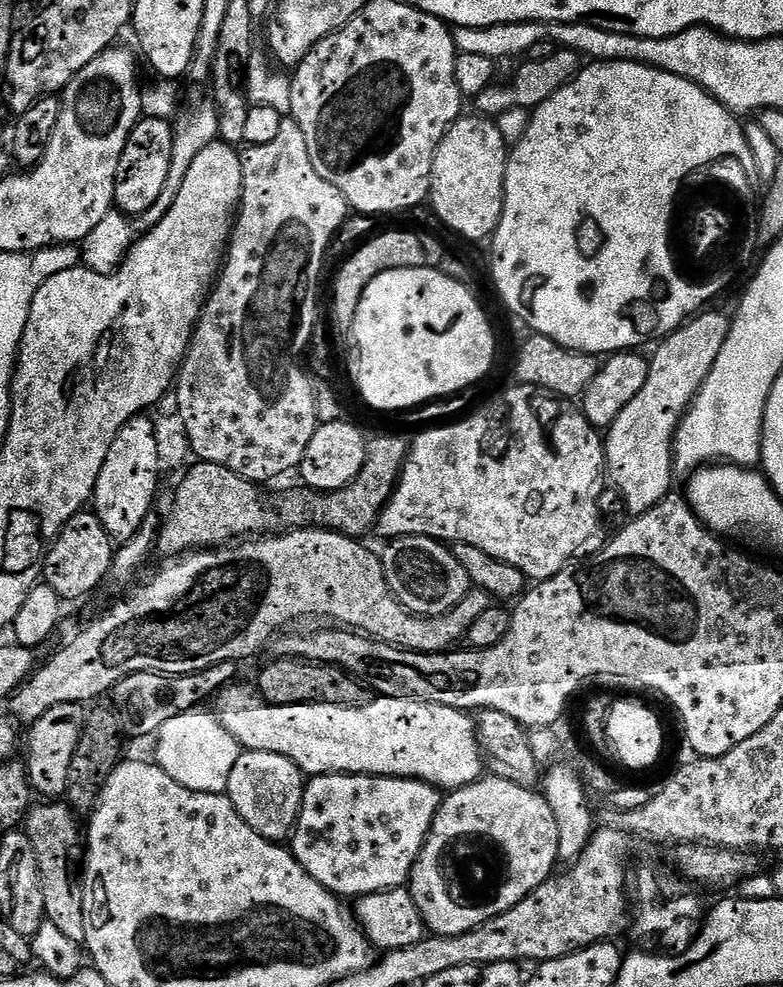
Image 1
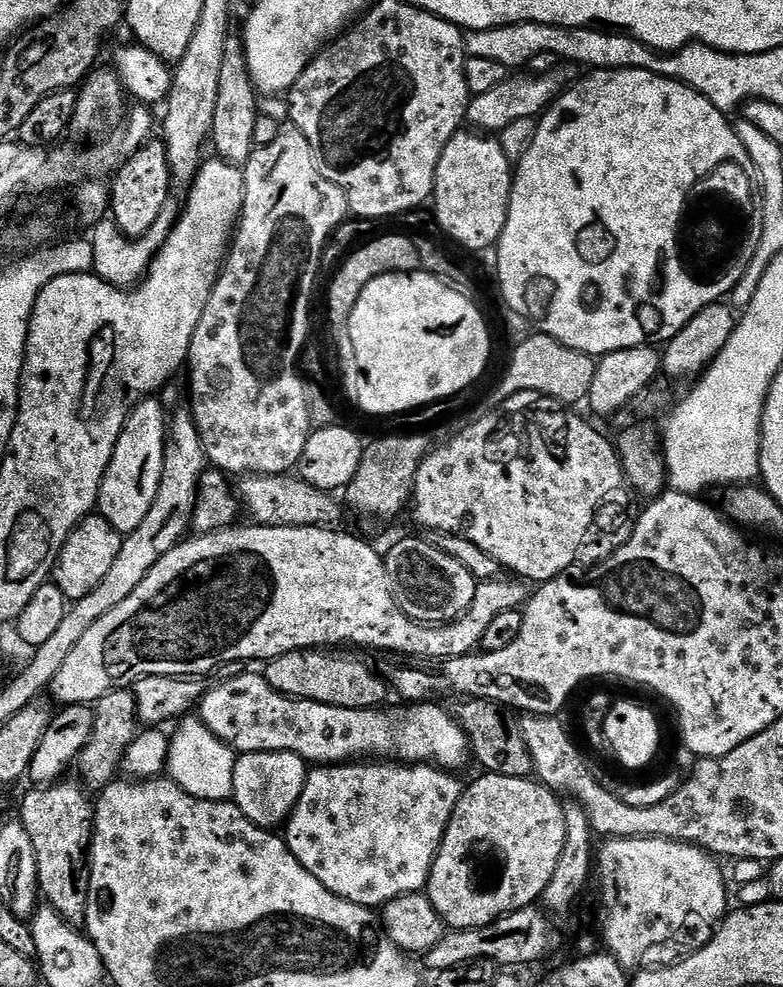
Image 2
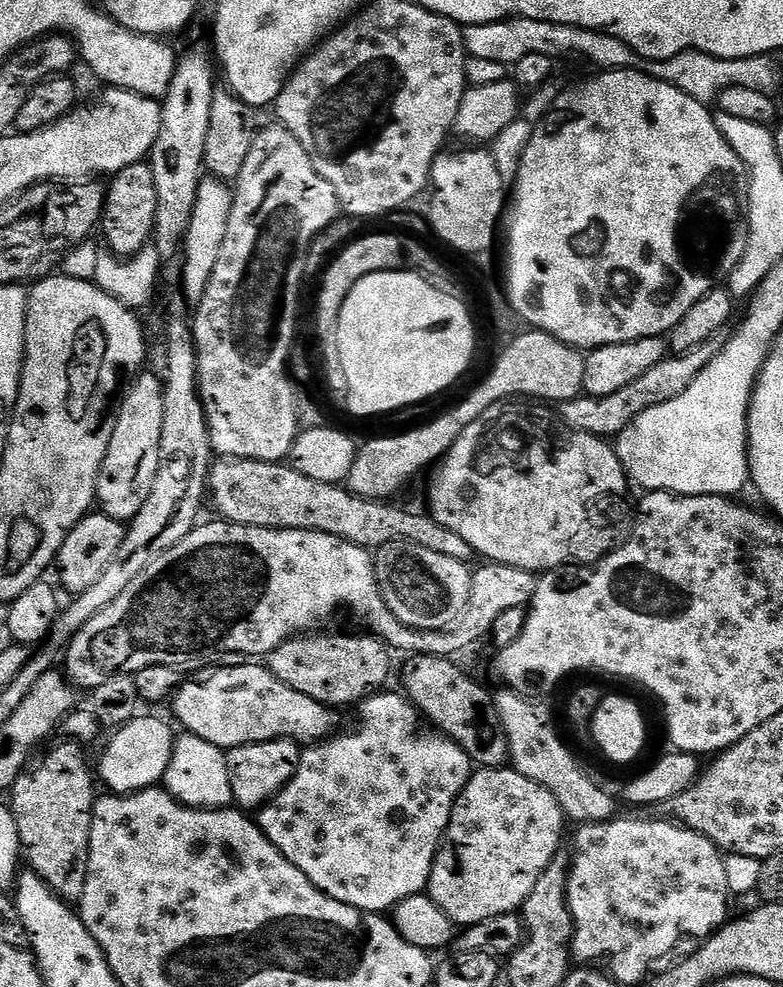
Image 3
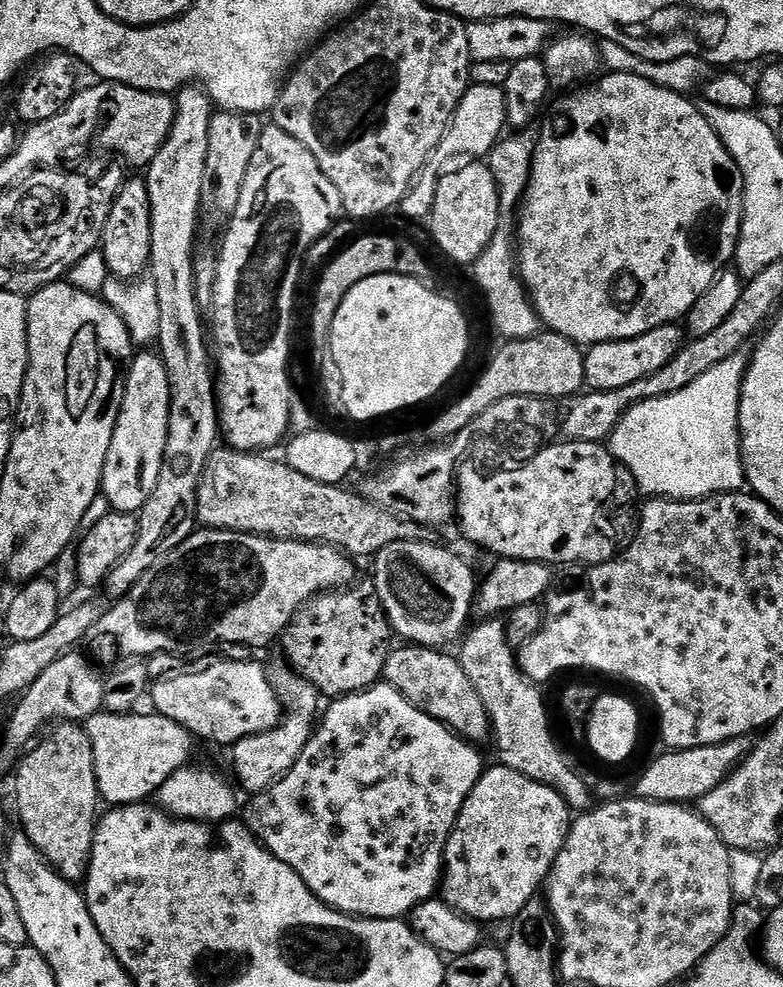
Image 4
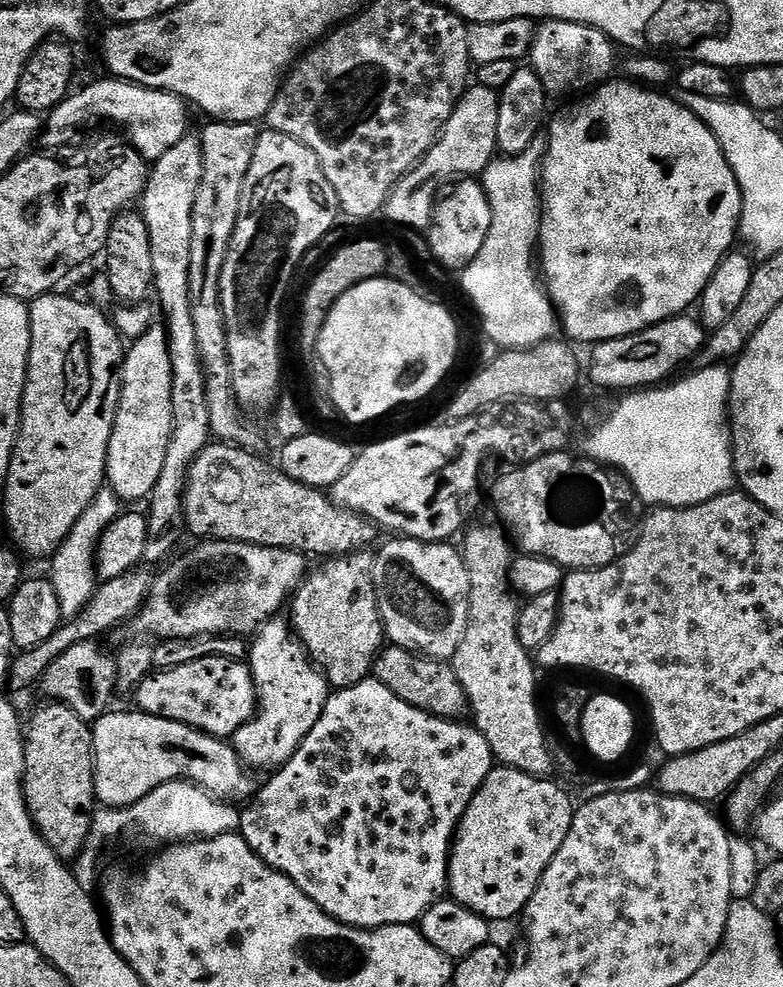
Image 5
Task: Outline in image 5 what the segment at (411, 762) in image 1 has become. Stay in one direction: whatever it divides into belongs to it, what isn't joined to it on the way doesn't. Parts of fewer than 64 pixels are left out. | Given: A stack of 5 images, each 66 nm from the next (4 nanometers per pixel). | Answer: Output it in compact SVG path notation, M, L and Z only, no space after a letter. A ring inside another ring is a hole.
M211 654L173 668L153 671L137 686L134 699L139 711L182 722L221 738L232 737L254 715L254 689L247 663Z

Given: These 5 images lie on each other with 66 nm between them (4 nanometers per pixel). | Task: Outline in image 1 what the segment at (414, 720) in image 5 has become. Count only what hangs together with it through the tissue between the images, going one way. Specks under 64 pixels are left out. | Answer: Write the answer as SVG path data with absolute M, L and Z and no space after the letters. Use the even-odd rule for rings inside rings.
M314 776L305 783L304 797L296 828L290 837L290 851L296 861L337 898L359 898L409 883L412 868L424 849L442 799L441 789L421 780L407 780L401 776Z

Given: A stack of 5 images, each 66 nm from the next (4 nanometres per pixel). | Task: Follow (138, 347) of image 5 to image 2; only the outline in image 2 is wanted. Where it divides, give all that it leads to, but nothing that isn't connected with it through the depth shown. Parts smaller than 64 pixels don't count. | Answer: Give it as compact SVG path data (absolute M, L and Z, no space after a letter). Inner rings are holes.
M156 398L141 399L124 424L100 487L98 512L106 518L106 522L110 522L110 526L114 526L114 530L122 534L138 530L150 506L154 506L158 482L162 478L165 443L166 416L164 420L163 406Z

